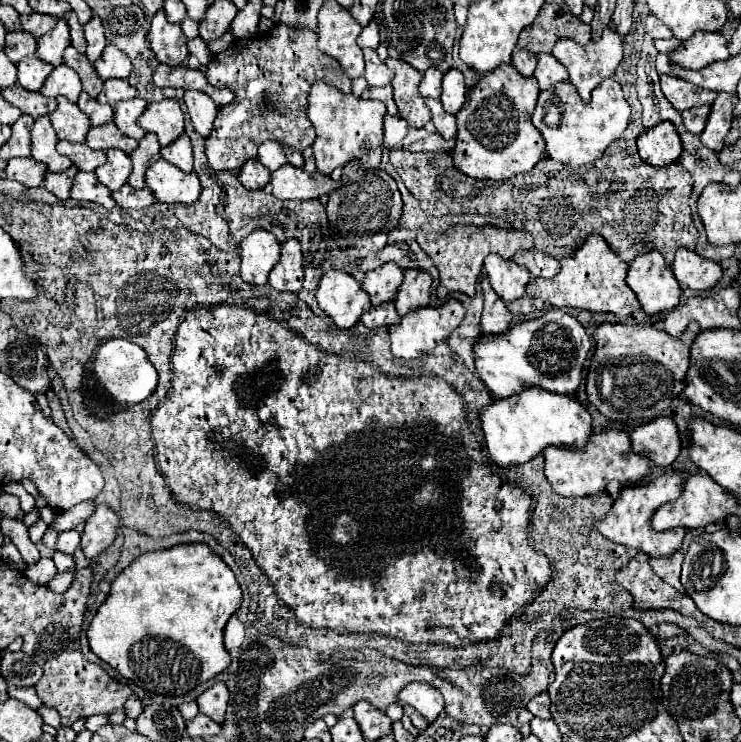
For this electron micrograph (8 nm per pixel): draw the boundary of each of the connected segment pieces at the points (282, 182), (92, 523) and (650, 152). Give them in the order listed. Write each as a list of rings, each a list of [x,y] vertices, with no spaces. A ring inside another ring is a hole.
[[[286,162],[270,174],[270,186],[272,194],[280,200],[306,200],[330,194],[340,188],[340,182],[334,182],[326,174],[308,174]]]
[[[98,504],[96,512],[88,518],[82,534],[80,548],[84,556],[94,558],[100,552],[104,552],[114,542],[120,522],[120,516],[108,504]]]
[[[660,122],[648,130],[644,130],[638,140],[640,158],[652,166],[664,166],[668,162],[678,160],[682,152],[682,140],[672,122]]]

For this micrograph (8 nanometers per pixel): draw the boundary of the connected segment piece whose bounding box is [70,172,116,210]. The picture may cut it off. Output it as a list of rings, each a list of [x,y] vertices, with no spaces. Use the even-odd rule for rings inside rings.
[[[78,172],[74,178],[74,184],[70,188],[70,198],[74,200],[88,200],[88,202],[96,202],[104,208],[114,208],[116,202],[110,196],[110,190],[104,188],[104,184],[98,182],[94,172]]]

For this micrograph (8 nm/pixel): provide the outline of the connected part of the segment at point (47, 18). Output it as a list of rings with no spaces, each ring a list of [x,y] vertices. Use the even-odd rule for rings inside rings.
[[[32,12],[28,16],[22,16],[22,30],[34,34],[36,38],[40,38],[42,34],[50,32],[54,26],[56,26],[58,18],[50,16],[50,14],[38,14],[38,12]]]

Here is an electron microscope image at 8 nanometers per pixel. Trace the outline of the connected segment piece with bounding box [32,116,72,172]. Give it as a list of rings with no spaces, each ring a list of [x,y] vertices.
[[[40,116],[32,126],[32,158],[48,166],[50,172],[64,172],[72,166],[70,158],[64,158],[56,150],[58,136],[48,116]]]

